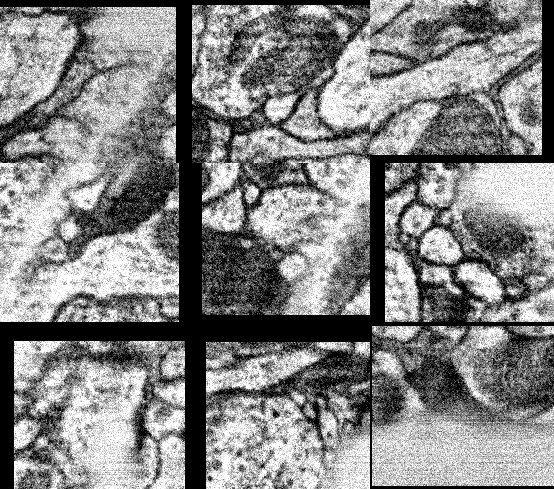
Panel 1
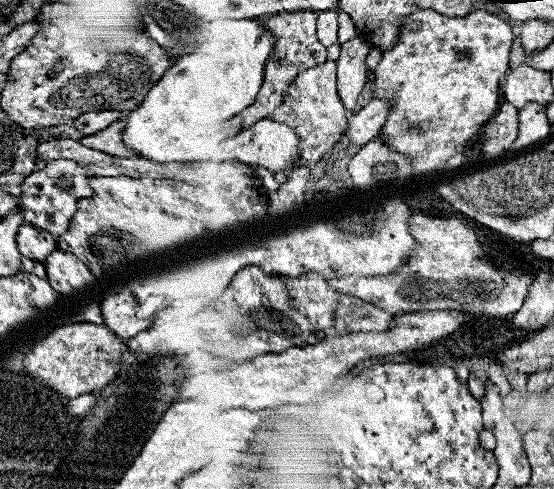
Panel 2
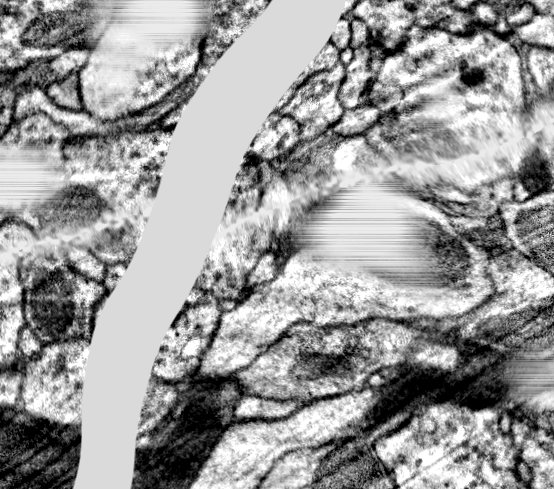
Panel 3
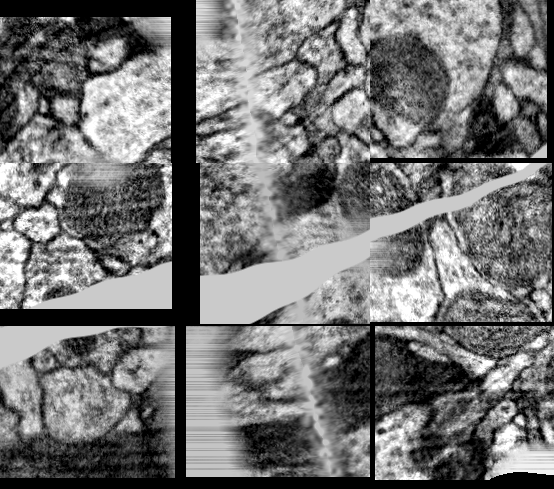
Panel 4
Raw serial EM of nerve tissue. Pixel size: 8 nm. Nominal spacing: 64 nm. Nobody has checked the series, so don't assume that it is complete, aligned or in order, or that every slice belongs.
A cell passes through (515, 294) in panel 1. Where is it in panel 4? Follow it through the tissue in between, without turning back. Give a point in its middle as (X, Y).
(155, 333)

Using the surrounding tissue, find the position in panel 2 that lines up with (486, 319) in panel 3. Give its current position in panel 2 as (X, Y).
(422, 280)

